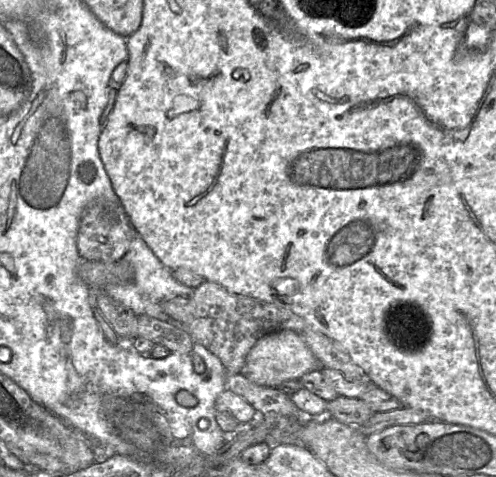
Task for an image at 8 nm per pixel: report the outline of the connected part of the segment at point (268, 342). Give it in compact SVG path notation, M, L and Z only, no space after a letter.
M278 330L261 337L250 349L241 373L255 384L277 387L290 380L298 380L313 370L321 370L320 362L314 356L303 338L292 330Z

